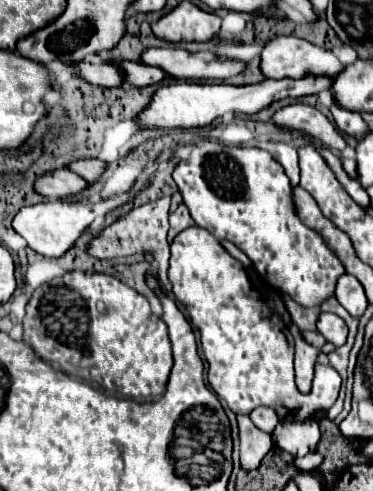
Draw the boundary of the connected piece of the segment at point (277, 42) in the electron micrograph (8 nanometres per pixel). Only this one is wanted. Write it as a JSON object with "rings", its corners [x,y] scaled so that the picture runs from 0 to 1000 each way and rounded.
{"rings":[[[737,75],[710,88],[710,96],[700,104],[694,141],[710,153],[710,161],[764,161],[764,157],[802,161],[807,153],[893,153],[893,157],[903,157],[909,145],[920,145],[920,132],[909,128],[909,120],[887,104],[850,96],[818,79]]]}

